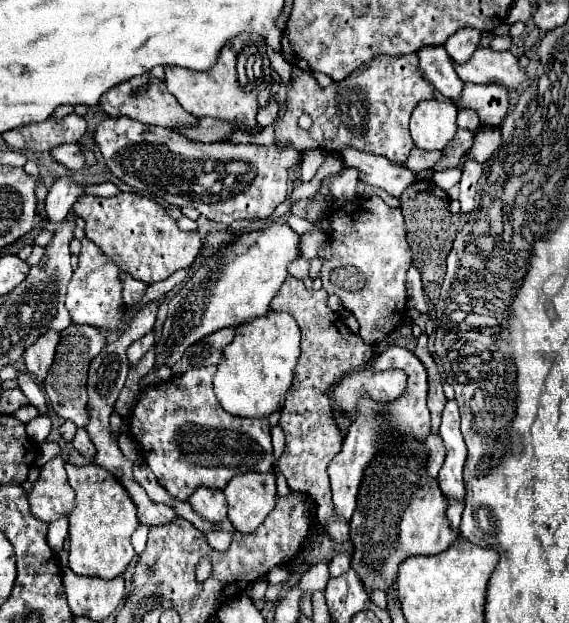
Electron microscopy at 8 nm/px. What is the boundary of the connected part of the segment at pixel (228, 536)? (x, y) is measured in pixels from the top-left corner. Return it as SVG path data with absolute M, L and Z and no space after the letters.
M210 531L206 537L208 537L210 547L216 549L216 551L226 551L230 541L232 541L232 533L230 531Z

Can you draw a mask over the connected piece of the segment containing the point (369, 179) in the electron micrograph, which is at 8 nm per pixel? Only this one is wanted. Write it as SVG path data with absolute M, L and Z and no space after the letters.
M350 147L342 149L340 153L344 157L344 165L358 167L360 181L386 189L394 197L400 197L406 191L406 187L410 187L414 183L416 175L410 173L410 169L406 169L402 165L394 165L392 161L388 161L382 155L364 153L364 151L350 149Z

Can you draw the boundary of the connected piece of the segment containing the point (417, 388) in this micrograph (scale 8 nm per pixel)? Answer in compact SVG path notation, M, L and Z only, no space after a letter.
M392 345L374 359L372 367L376 371L384 371L384 369L402 369L402 371L406 371L408 391L398 401L388 403L388 407L382 407L382 403L374 403L368 397L364 397L360 401L360 417L352 423L352 427L350 427L350 431L348 431L344 443L342 443L342 449L340 449L338 457L334 457L330 461L330 465L328 465L334 511L342 513L342 517L346 517L346 519L350 519L354 509L356 509L356 497L358 497L358 487L362 483L362 473L366 471L366 465L376 457L376 451L382 447L376 441L390 435L390 433L394 433L394 431L402 431L402 433L414 435L418 439L424 439L424 437L430 435L430 411L426 407L428 379L426 379L426 369L424 369L424 365L420 365L416 355L410 353L408 349Z

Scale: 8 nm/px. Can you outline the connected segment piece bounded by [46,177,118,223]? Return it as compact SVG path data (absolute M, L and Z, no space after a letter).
M58 177L46 195L46 217L48 217L48 221L58 223L68 215L68 211L78 201L78 197L82 197L82 195L106 195L106 197L110 197L114 193L118 193L118 187L114 183L82 185L70 177Z

